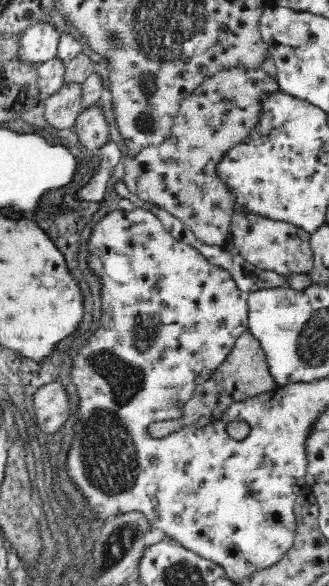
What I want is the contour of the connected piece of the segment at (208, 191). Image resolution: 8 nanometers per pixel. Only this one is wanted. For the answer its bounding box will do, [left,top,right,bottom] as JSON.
[123,64,280,244]

